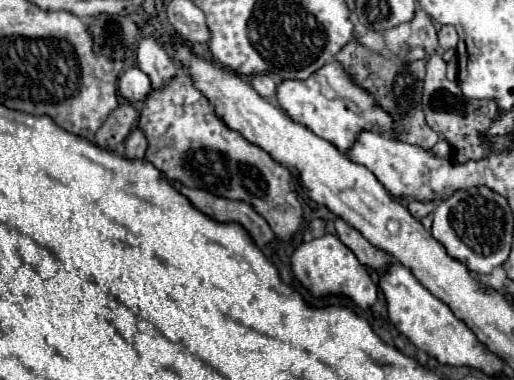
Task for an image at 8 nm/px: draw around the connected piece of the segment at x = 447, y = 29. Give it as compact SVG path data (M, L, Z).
M444 25L444 27L438 31L438 43L440 43L440 49L442 49L442 51L454 49L454 47L456 47L456 43L458 43L456 29L454 29L454 27L450 27L450 25Z

